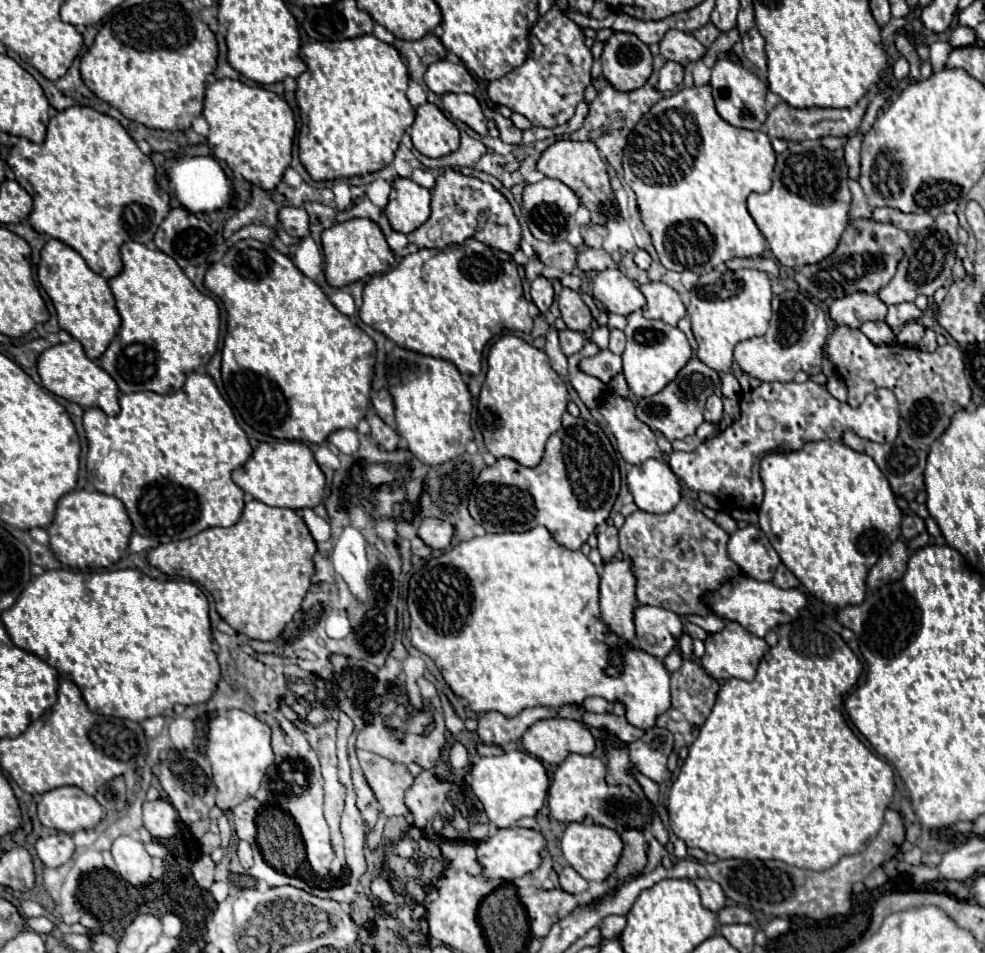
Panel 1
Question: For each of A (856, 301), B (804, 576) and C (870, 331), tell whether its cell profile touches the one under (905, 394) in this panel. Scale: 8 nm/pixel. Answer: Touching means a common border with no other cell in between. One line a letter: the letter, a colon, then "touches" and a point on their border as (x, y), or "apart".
A: touches (848, 326)
B: touches (874, 461)
C: touches (874, 343)

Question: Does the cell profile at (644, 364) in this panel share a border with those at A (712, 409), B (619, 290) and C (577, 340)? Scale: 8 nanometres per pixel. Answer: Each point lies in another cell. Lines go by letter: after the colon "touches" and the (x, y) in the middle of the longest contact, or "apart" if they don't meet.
A: apart
B: touches (633, 311)
C: apart

